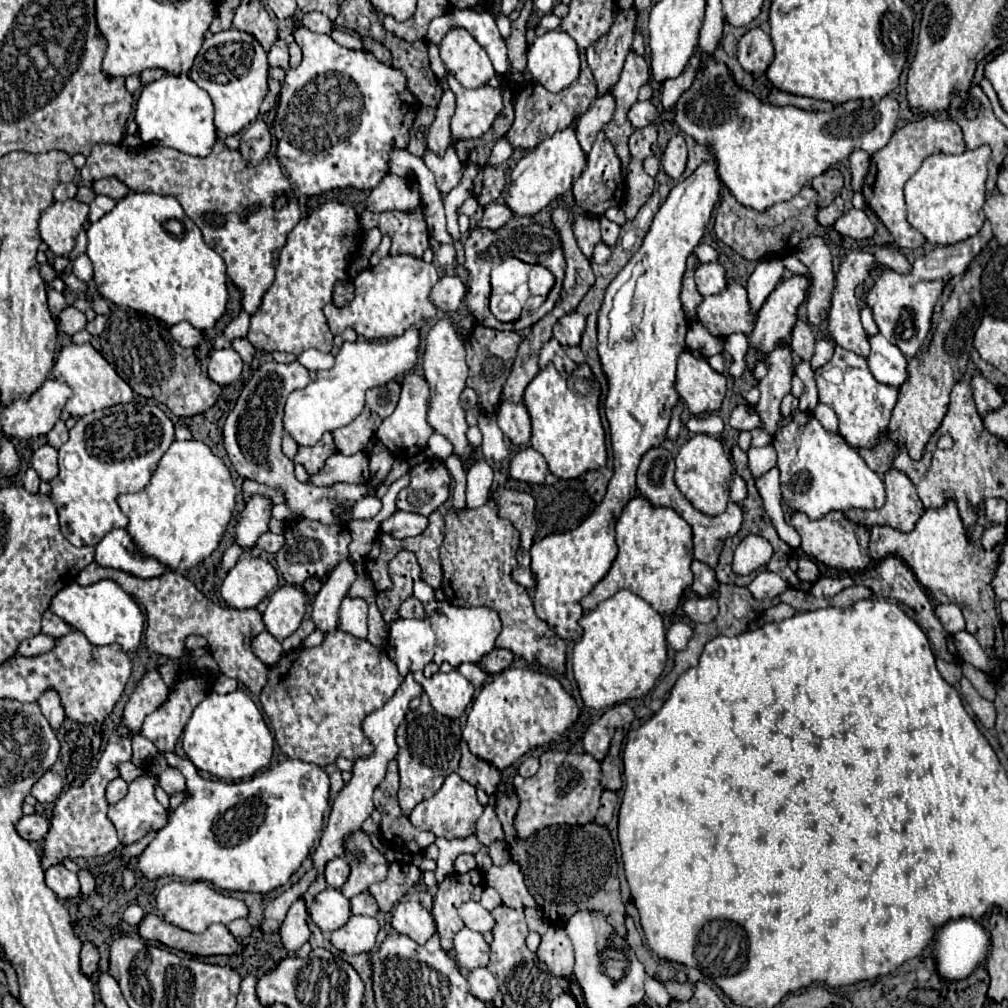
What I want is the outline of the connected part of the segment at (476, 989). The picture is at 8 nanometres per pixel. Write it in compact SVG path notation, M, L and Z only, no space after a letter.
M487 968L471 970L467 980L469 980L469 986L471 986L471 994L477 996L483 1002L491 1002L499 992L497 978Z

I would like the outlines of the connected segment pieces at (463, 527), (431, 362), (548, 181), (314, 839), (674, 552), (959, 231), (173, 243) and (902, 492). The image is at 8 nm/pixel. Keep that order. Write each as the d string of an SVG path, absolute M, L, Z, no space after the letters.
M487 500L485 506L475 510L463 510L457 514L455 510L449 510L445 516L445 540L441 544L441 566L443 566L443 592L447 596L447 602L453 606L489 606L497 610L503 622L503 630L497 636L495 646L511 650L517 658L523 658L531 664L541 664L553 670L555 674L565 672L565 640L561 640L543 620L539 620L533 612L533 600L529 598L527 590L517 584L511 576L511 572L517 568L517 548L519 548L519 532L511 526L509 520L503 520L497 516L497 508L493 500Z
M441 318L435 326L431 326L427 338L427 348L423 356L423 372L425 378L431 386L431 400L429 400L429 414L427 422L433 426L435 432L447 436L453 442L453 452L459 454L461 458L467 458L471 454L471 448L467 444L465 432L467 432L467 422L465 422L465 412L461 408L461 392L465 390L465 380L467 380L467 352L465 352L465 340L459 338L453 322L449 318Z
M565 128L563 132L555 132L551 138L543 140L535 150L531 150L519 160L511 174L511 184L505 192L505 204L517 218L533 216L539 210L543 210L551 200L565 194L573 186L573 182L583 174L583 170L585 154L577 142L575 130Z
M165 752L165 758L169 760L169 766L181 770L187 780L187 788L183 802L169 816L167 826L157 832L157 838L139 856L137 868L149 880L169 874L183 880L205 880L221 890L265 894L287 884L291 874L317 846L323 830L323 814L329 808L329 776L317 764L285 758L275 768L265 768L253 776L251 782L221 782L203 778L187 758L173 752Z
M633 498L617 520L619 554L607 576L581 600L585 612L599 602L615 596L619 590L631 590L649 602L661 616L669 616L679 606L683 592L693 584L693 540L691 526L671 508L653 508L645 498Z
M979 146L975 150L965 150L957 156L933 154L927 156L921 168L905 184L905 202L907 202L907 220L919 230L931 244L957 244L975 236L983 222L983 204L985 204L985 180L987 180L987 162L991 158L989 146Z
M127 194L123 200L117 202L117 206L105 214L99 222L93 222L87 230L87 256L89 260L93 262L93 280L95 280L95 286L99 290L99 294L107 300L111 300L113 304L117 306L129 306L137 312L145 312L145 314L151 314L159 320L163 320L165 324L173 326L173 324L179 324L179 322L189 322L191 326L195 326L197 330L207 330L207 328L213 328L215 322L221 318L221 314L225 312L225 306L227 306L227 298L229 298L229 292L227 292L227 274L225 274L225 262L223 258L211 250L205 242L203 242L203 236L201 236L201 230L197 228L197 224L193 224L193 220L189 220L181 208L181 204L173 198L173 196L161 196L161 194Z
M889 468L883 474L883 482L887 490L887 500L881 508L877 510L853 508L847 510L845 516L863 526L883 524L883 526L893 526L897 530L909 532L919 520L919 516L923 514L923 502L919 500L913 482L897 468Z

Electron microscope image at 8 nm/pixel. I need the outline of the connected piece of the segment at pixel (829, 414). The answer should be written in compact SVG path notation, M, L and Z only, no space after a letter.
M817 404L813 416L821 422L821 426L823 426L825 430L829 430L829 432L837 432L837 416L835 416L835 412L833 412L829 406L825 406L825 404Z

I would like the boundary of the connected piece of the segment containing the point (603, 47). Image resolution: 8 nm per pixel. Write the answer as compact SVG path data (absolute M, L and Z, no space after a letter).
M621 10L613 20L611 30L587 48L587 64L595 76L599 96L605 96L605 92L617 84L625 56L633 42L635 28L637 10Z

